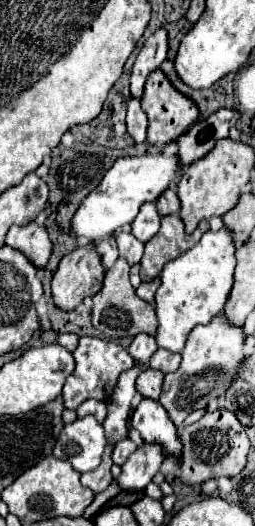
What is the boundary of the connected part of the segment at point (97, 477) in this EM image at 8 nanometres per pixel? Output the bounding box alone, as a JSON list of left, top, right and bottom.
[82,445,112,493]

